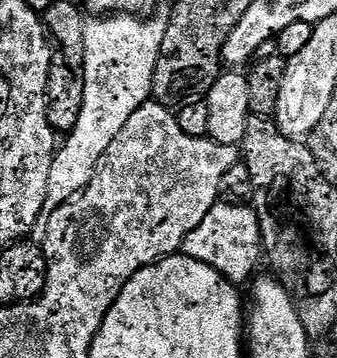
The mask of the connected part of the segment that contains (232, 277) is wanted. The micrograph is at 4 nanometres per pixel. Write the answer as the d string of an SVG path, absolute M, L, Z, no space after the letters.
M217 201L211 212L203 216L203 224L199 224L199 228L183 240L180 253L215 268L226 282L242 284L252 276L257 261L263 258L261 221L257 219L256 209L252 205L240 206L237 202L225 201Z

